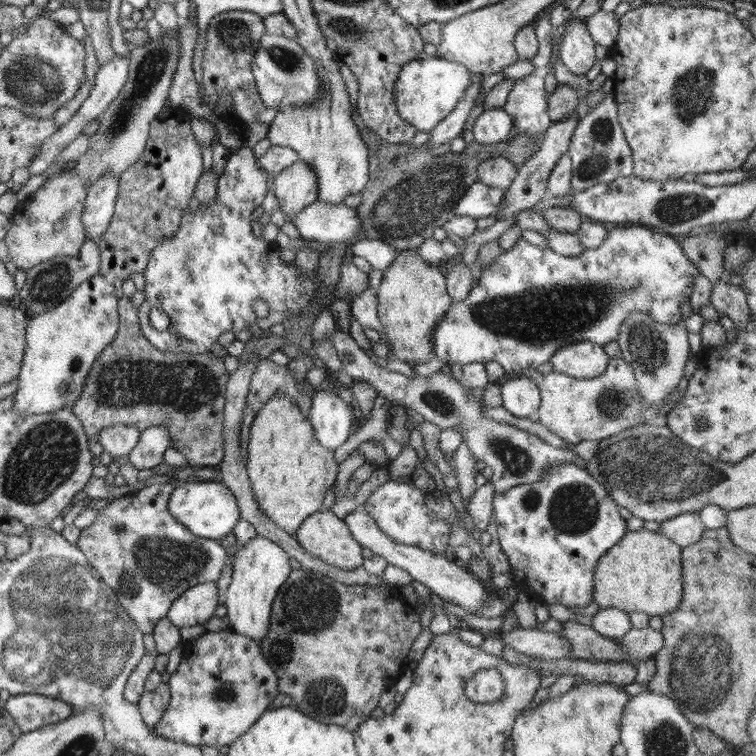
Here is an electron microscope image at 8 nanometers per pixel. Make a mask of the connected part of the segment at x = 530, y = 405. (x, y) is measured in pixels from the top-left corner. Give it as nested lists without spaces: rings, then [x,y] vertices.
[[[519,377],[501,386],[502,406],[518,418],[535,417],[541,405],[538,385],[530,378]]]

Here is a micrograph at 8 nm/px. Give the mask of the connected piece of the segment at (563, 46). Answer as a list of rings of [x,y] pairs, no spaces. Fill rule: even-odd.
[[[566,22],[566,32],[560,42],[559,57],[574,76],[584,76],[596,64],[594,42],[584,23]]]

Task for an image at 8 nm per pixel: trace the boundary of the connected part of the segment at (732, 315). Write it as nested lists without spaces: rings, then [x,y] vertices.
[[[719,281],[713,286],[710,303],[720,315],[728,316],[741,329],[752,322],[753,312],[743,288]]]

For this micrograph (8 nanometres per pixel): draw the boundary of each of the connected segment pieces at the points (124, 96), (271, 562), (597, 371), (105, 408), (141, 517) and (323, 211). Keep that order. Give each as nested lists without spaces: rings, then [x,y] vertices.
[[[162,30],[162,38],[154,40],[151,36],[148,43],[143,46],[134,45],[130,50],[129,57],[129,72],[128,78],[118,93],[118,96],[108,105],[105,111],[102,111],[99,116],[100,126],[98,130],[89,137],[88,151],[84,152],[82,156],[75,160],[73,165],[70,165],[74,172],[80,176],[83,183],[94,183],[100,180],[100,175],[114,174],[116,178],[122,172],[126,172],[134,162],[142,156],[144,148],[146,148],[146,140],[150,136],[150,124],[158,113],[167,107],[169,90],[173,81],[174,73],[176,72],[176,65],[180,59],[180,32],[166,32]]]
[[[257,534],[232,559],[232,582],[228,586],[225,602],[230,629],[260,643],[270,628],[270,614],[276,592],[293,570],[290,556],[272,540]]]
[[[584,341],[577,342],[577,344],[569,344],[569,346],[558,350],[549,362],[554,365],[553,370],[556,372],[561,372],[574,378],[590,379],[602,376],[606,372],[610,360],[602,345]]]
[[[128,296],[118,300],[118,332],[112,345],[94,362],[88,378],[84,382],[84,392],[70,406],[71,411],[81,420],[84,432],[92,442],[98,441],[102,428],[115,424],[136,427],[143,431],[152,426],[168,430],[170,448],[176,448],[184,454],[188,464],[193,468],[208,467],[219,464],[224,456],[222,430],[224,426],[225,392],[229,373],[224,367],[223,358],[211,352],[198,355],[187,353],[161,352],[146,338],[140,328],[138,308]]]
[[[168,481],[163,484],[156,483],[149,485],[147,488],[142,488],[140,491],[131,491],[125,496],[118,498],[118,500],[113,500],[107,508],[98,510],[98,516],[96,516],[94,523],[81,530],[80,536],[75,544],[84,553],[88,562],[96,569],[99,577],[118,594],[119,604],[123,606],[143,635],[153,634],[153,630],[158,620],[167,618],[168,611],[174,600],[182,593],[186,592],[188,588],[192,588],[196,586],[196,584],[218,582],[220,576],[222,576],[222,570],[224,570],[224,566],[226,566],[226,558],[228,558],[228,553],[217,540],[202,538],[192,534],[192,532],[188,530],[188,527],[185,527],[176,517],[174,517],[174,515],[172,515],[172,513],[170,513],[170,511],[168,511],[168,501],[170,501],[170,496],[176,488],[177,486],[175,486],[174,483],[168,483]]]
[[[314,200],[292,222],[303,239],[320,243],[355,243],[363,234],[357,210],[342,204],[324,204]]]

